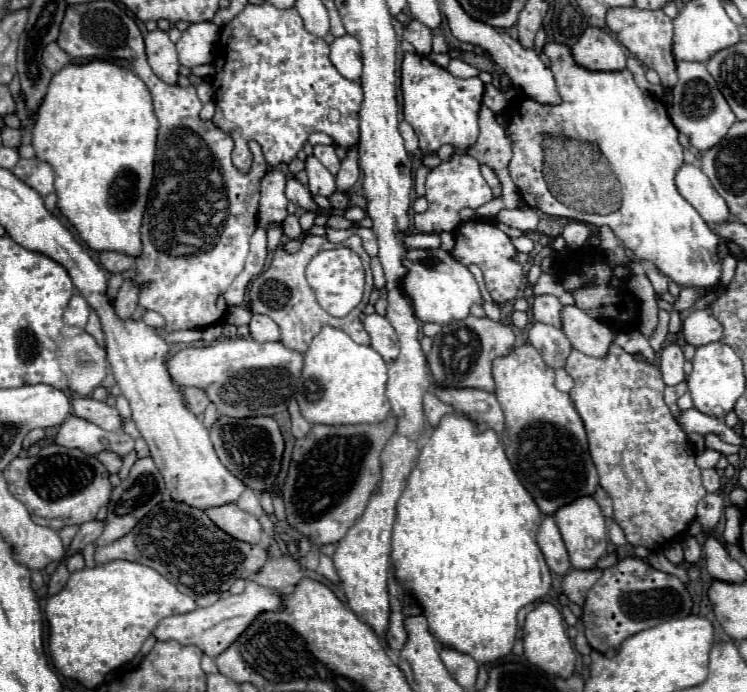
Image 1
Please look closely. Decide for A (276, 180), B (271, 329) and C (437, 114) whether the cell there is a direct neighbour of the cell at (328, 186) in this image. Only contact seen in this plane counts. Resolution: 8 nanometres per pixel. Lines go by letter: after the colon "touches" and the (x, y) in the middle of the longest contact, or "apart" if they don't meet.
A: apart
B: apart
C: apart

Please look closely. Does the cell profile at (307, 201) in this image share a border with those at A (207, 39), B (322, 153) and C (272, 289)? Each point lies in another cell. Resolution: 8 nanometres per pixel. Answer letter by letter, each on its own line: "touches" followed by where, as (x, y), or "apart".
A: apart
B: apart
C: apart

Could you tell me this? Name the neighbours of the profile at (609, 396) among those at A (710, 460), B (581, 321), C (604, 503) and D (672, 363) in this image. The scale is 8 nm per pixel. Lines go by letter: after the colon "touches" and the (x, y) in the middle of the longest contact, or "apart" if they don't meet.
A: touches (696, 462)
B: touches (591, 355)
C: touches (611, 501)
D: touches (661, 375)

